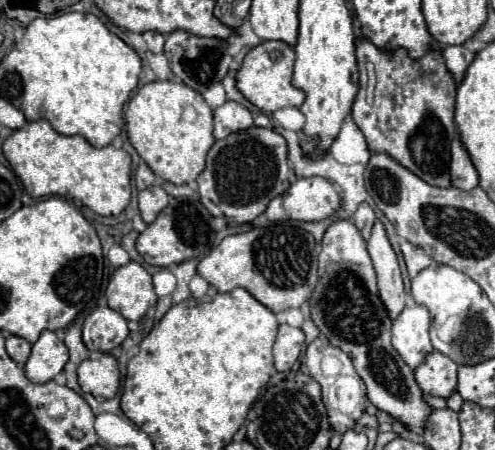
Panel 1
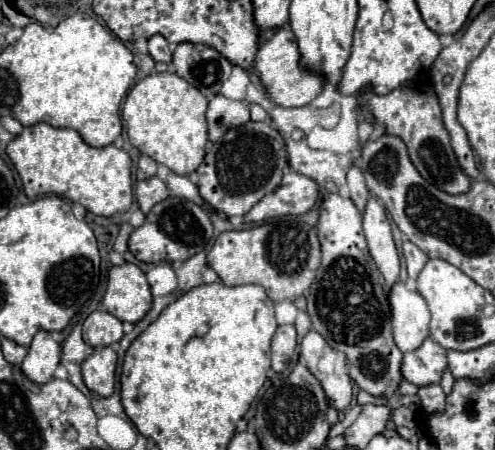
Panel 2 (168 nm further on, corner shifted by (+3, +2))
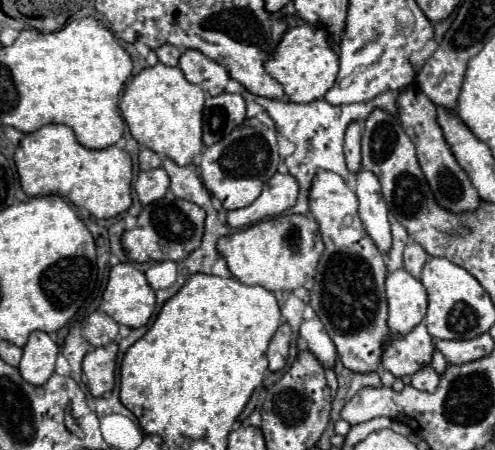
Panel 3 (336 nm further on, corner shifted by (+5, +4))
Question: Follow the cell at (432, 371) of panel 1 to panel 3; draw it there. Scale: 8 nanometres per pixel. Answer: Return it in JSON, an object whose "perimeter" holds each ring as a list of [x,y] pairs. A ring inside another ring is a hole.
{"perimeter":[[[420,323],[412,333],[404,337],[394,335],[390,339],[390,343],[384,347],[382,365],[394,377],[414,375],[432,363],[434,349],[434,339],[426,331],[426,325]]]}

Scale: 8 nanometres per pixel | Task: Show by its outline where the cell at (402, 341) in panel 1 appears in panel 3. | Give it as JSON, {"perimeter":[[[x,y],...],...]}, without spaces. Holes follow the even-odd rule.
{"perimeter":[[[400,269],[386,277],[388,327],[398,337],[408,335],[426,317],[426,289],[408,271]]]}

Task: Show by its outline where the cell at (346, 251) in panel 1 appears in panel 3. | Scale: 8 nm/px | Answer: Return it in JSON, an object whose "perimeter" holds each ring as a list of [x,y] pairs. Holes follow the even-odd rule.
{"perimeter":[[[320,171],[310,189],[310,211],[320,225],[324,253],[320,257],[310,307],[324,323],[338,349],[342,365],[354,373],[378,371],[384,345],[392,339],[388,329],[388,301],[384,293],[386,261],[376,249],[358,217],[356,193],[336,173]]]}

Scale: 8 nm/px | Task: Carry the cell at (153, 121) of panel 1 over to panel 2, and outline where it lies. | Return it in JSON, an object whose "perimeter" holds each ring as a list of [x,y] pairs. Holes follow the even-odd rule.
{"perimeter":[[[154,73],[138,81],[126,95],[122,117],[126,121],[128,137],[140,153],[166,165],[178,175],[190,175],[198,169],[206,155],[206,107],[208,99],[176,73]]]}

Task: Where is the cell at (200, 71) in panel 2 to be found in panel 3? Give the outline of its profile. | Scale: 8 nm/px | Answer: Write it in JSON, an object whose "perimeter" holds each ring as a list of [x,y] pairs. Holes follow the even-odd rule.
{"perimeter":[[[186,49],[180,57],[178,67],[190,83],[202,87],[202,91],[206,91],[208,95],[220,95],[230,79],[228,71],[222,65],[208,59],[196,49]]]}

